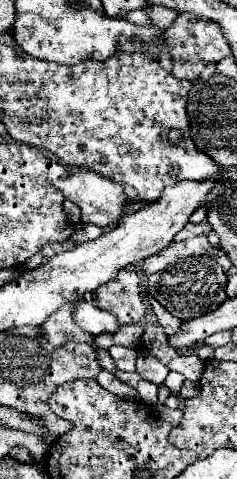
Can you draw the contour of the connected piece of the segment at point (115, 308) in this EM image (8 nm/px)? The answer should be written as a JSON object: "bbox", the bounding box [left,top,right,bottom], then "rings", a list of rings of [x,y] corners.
{"bbox":[85,265,145,325],"rings":[[[133,265],[119,269],[115,279],[97,287],[95,291],[89,291],[85,301],[113,313],[121,325],[139,323],[145,315],[143,285]]]}

